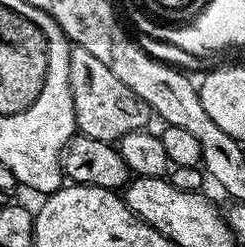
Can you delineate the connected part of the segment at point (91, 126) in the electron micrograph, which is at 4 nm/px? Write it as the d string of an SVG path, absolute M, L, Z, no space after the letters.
M74 46L70 50L70 89L74 103L74 122L77 131L88 138L114 144L126 134L145 129L152 120L150 108L104 62L100 62L88 50Z

